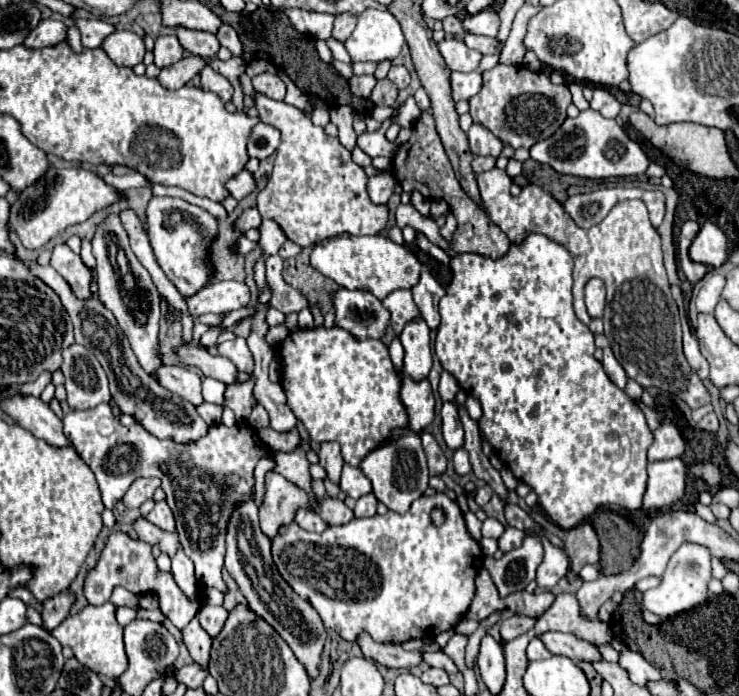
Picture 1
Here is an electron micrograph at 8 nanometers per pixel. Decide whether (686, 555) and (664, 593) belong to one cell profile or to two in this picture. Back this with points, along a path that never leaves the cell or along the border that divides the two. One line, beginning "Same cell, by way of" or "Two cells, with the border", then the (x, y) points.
Same cell, by way of (680, 574)

